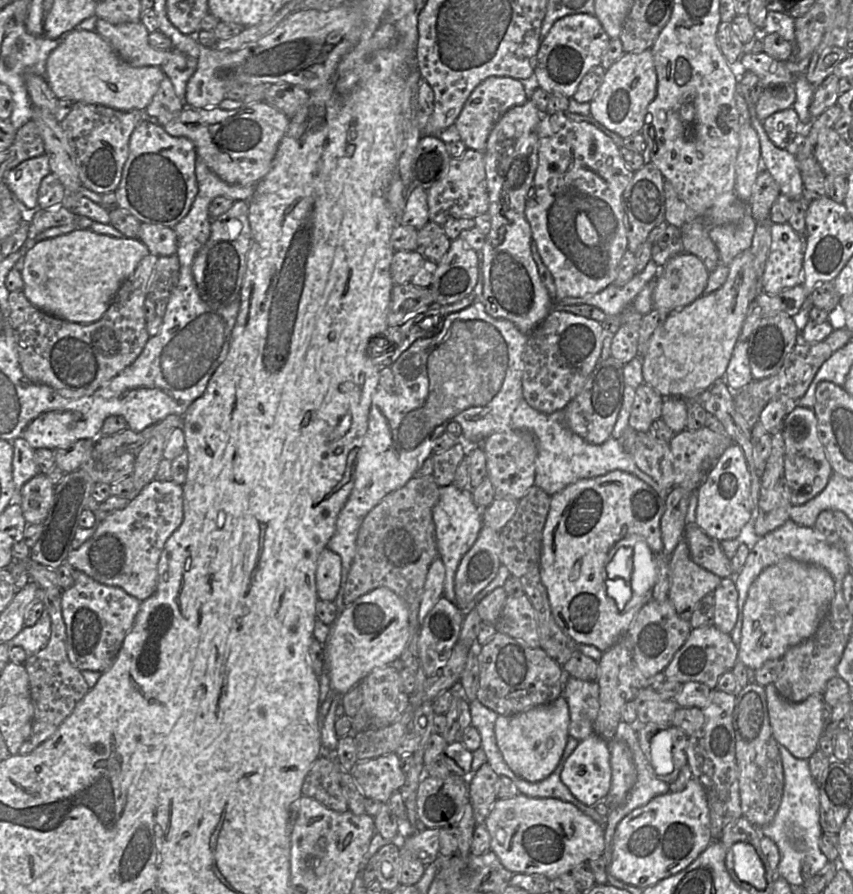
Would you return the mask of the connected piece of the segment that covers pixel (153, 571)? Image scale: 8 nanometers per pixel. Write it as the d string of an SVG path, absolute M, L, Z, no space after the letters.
M153 479L125 508L98 522L94 534L78 549L72 550L66 562L95 581L123 589L129 595L144 601L157 588L158 562L166 541L183 520L183 487L174 481Z

